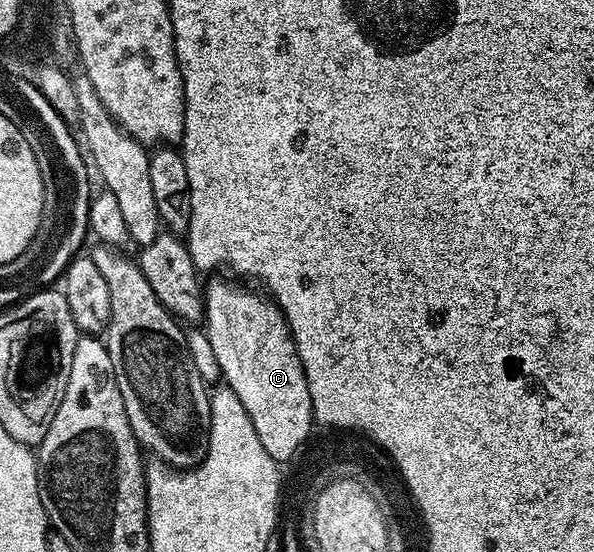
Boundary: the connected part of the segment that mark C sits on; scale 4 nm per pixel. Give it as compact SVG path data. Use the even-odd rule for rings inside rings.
M215 279L211 284L208 282L205 287L205 330L209 345L213 345L213 353L217 357L222 382L231 392L237 393L236 400L241 401L245 413L249 413L253 429L257 429L257 437L261 437L261 445L265 445L265 453L283 465L286 459L298 453L299 446L311 435L311 385L305 377L303 362L291 336L291 325L283 316L283 310L274 299L260 291L250 291L227 279Z

